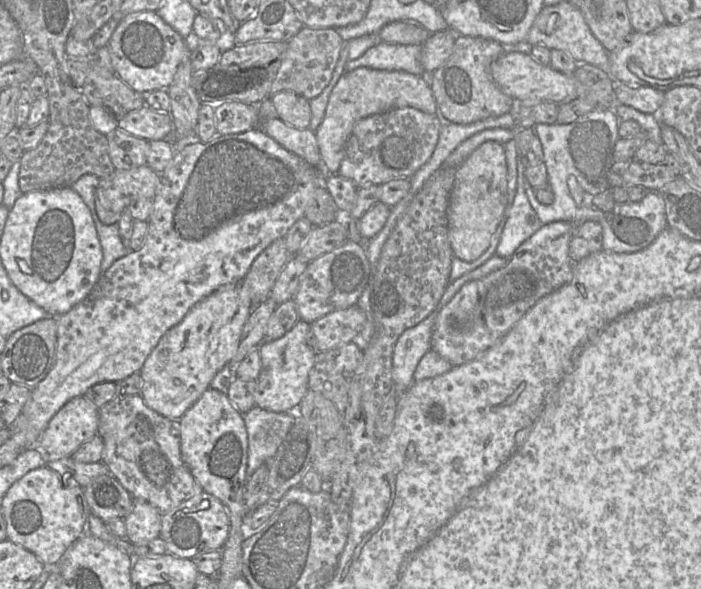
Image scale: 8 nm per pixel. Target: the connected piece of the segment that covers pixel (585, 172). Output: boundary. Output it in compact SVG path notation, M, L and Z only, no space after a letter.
M617 104L614 110L603 109L586 113L567 124L538 123L533 130L543 147L543 162L547 168L554 201L551 204L541 203L537 199L535 188L525 177L524 189L542 224L555 221L579 224L593 220L603 228L604 250L631 253L648 247L667 227L667 219L664 199L657 191L649 190L638 202L628 200L619 203L613 198L608 173L614 163L613 151L620 137L618 126L622 120L635 120L647 138L663 143L658 113L644 113L624 104Z

